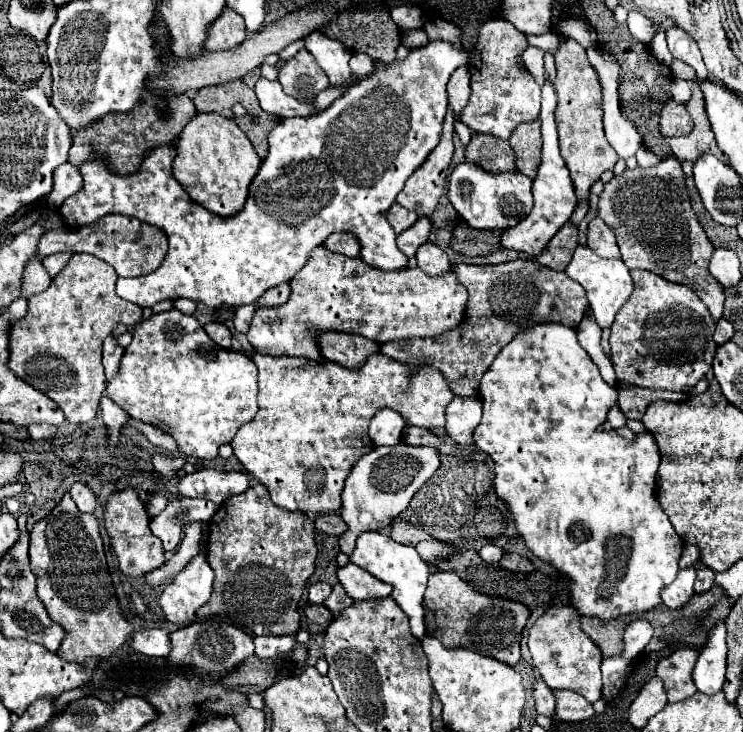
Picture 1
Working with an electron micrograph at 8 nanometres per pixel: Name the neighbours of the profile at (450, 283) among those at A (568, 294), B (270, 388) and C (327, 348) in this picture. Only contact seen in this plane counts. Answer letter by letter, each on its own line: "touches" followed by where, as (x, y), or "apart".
A: touches (447, 330)
B: touches (291, 355)
C: touches (343, 333)

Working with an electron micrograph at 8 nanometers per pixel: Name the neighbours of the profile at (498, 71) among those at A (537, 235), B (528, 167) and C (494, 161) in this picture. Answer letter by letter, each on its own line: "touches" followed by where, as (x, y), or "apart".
A: touches (541, 102)
B: touches (520, 124)
C: touches (492, 135)

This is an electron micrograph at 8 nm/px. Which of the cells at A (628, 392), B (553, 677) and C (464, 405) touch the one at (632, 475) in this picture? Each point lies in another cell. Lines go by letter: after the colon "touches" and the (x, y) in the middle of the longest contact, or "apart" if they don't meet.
A: touches (618, 393)
B: touches (576, 609)
C: touches (480, 418)

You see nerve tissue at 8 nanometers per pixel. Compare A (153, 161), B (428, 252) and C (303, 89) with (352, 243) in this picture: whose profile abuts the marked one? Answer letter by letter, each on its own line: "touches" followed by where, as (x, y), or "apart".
A: touches (349, 233)
B: apart
C: apart

